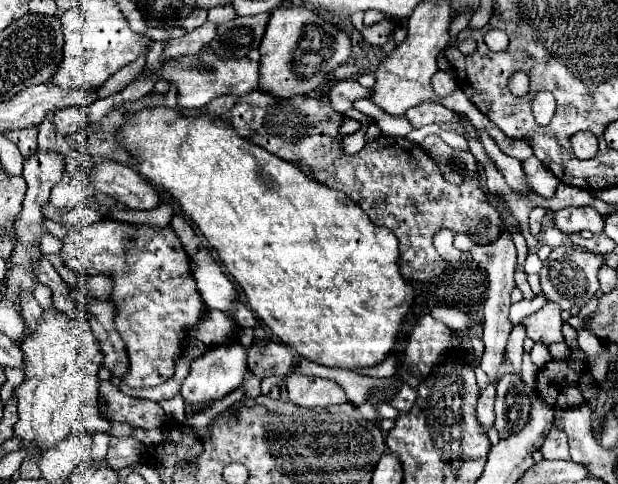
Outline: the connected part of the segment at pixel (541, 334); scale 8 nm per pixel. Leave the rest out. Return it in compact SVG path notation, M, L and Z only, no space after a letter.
M548 302L544 308L540 308L538 312L534 312L532 316L526 316L524 320L520 320L520 326L526 328L528 338L532 338L534 342L562 342L562 316L560 316L560 306L554 302Z

